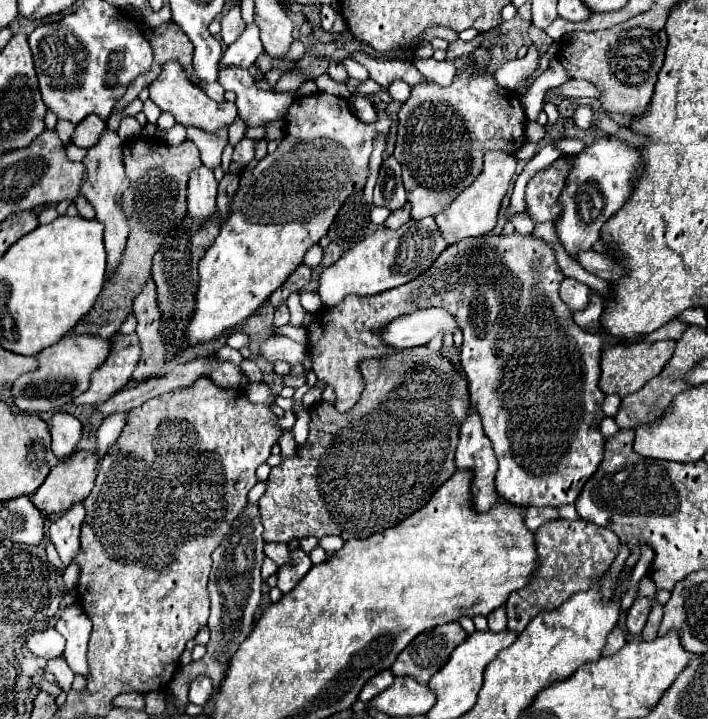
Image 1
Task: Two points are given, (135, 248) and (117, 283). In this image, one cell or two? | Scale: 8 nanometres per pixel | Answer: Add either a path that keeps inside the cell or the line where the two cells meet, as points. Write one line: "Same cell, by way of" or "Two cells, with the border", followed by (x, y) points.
Same cell, by way of (132, 266)

